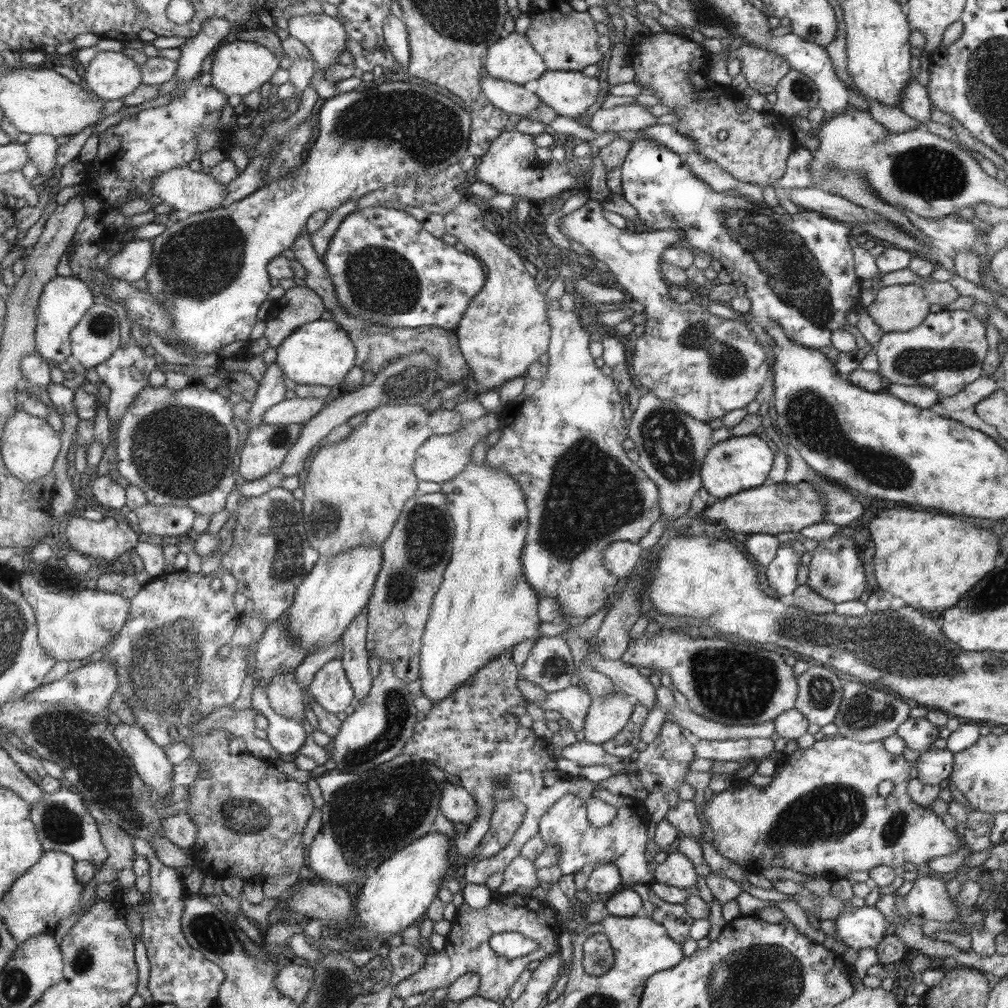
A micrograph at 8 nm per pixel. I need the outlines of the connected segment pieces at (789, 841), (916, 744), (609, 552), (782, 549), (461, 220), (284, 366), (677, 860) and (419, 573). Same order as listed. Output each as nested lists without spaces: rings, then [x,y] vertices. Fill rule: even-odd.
[[[826,736],[822,740],[816,741],[812,747],[798,748],[797,751],[789,754],[786,764],[775,768],[770,785],[757,787],[748,782],[741,788],[731,786],[720,793],[714,793],[710,801],[704,806],[704,810],[702,810],[702,816],[704,816],[704,820],[708,822],[708,826],[710,826],[712,834],[714,834],[711,846],[725,858],[742,866],[746,872],[759,873],[762,869],[780,866],[780,868],[792,869],[800,874],[823,877],[830,882],[846,878],[850,872],[869,872],[871,869],[875,869],[876,866],[892,866],[893,869],[898,871],[906,862],[916,866],[927,865],[932,858],[949,856],[964,851],[967,845],[963,842],[962,836],[958,835],[956,829],[946,827],[942,818],[936,815],[932,808],[920,806],[908,796],[908,781],[910,781],[910,778],[904,778],[904,776],[908,776],[908,770],[910,770],[910,764],[904,760],[904,756],[902,754],[892,754],[883,745],[883,741],[862,743],[859,740],[842,736]],[[882,782],[892,784],[892,790],[890,790],[888,796],[881,796],[880,792],[878,792]]]
[[[925,716],[908,717],[904,723],[900,723],[895,733],[906,742],[910,750],[923,753],[933,746],[932,743],[939,737],[939,730],[940,728]]]
[[[628,541],[611,542],[604,549],[603,564],[621,581],[628,576],[634,566],[639,567],[643,549],[638,543]]]
[[[790,541],[784,542],[784,544],[779,544],[774,560],[767,566],[768,584],[780,599],[792,594],[798,587],[796,574],[802,564],[800,558],[792,548]]]
[[[462,199],[443,218],[446,232],[472,250],[486,267],[487,284],[480,289],[479,296],[472,298],[455,333],[460,350],[467,358],[468,366],[472,367],[473,380],[484,390],[499,389],[507,381],[524,377],[526,371],[548,350],[551,326],[546,322],[544,294],[540,296],[534,278],[526,272],[522,255],[518,256],[502,242],[502,238],[484,228],[478,204]]]
[[[320,319],[298,327],[284,342],[277,346],[275,364],[282,373],[297,384],[328,386],[336,389],[336,384],[346,378],[354,366],[354,350],[350,335],[334,320]]]
[[[675,847],[667,851],[668,858],[657,864],[655,869],[655,878],[657,882],[662,882],[677,888],[693,888],[696,884],[696,872],[692,862],[680,853]]]
[[[442,492],[416,494],[404,506],[382,544],[383,568],[367,604],[366,649],[370,657],[392,664],[396,676],[410,684],[420,677],[423,633],[431,618],[435,594],[454,552],[455,522]]]

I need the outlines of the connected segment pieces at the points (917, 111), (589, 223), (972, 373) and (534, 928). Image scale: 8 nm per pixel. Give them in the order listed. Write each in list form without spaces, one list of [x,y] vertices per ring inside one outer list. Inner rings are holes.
[[[910,78],[906,88],[900,94],[900,108],[918,120],[920,126],[930,122],[931,102],[929,99],[928,90],[920,84],[916,78]]]
[[[591,198],[582,207],[560,217],[557,226],[568,240],[572,239],[586,246],[590,254],[592,252],[592,256],[597,258],[598,263],[606,264],[613,276],[613,282],[620,284],[628,297],[644,306],[644,333],[640,337],[632,336],[631,341],[634,344],[634,353],[630,371],[632,370],[640,386],[648,389],[657,398],[675,403],[679,410],[702,422],[723,418],[734,410],[746,409],[758,396],[764,378],[770,372],[770,364],[764,348],[756,344],[750,330],[742,324],[742,317],[736,320],[726,319],[710,313],[695,301],[676,303],[670,298],[669,284],[662,276],[660,259],[666,248],[680,245],[680,229],[650,231],[638,228],[633,233],[628,232],[609,223],[604,217],[601,202]]]
[[[942,310],[932,312],[914,330],[884,333],[873,352],[880,364],[878,374],[890,383],[927,386],[944,398],[959,394],[966,385],[983,376],[982,366],[988,349],[986,325],[978,316],[964,310]]]
[[[510,894],[498,896],[491,904],[482,908],[470,907],[465,902],[457,909],[455,918],[451,921],[452,929],[447,936],[447,945],[441,951],[430,951],[426,955],[426,965],[409,976],[400,985],[394,988],[394,996],[407,999],[412,995],[425,993],[428,990],[444,989],[459,981],[466,973],[478,974],[480,978],[477,996],[492,999],[494,1002],[503,1001],[510,994],[511,987],[515,985],[517,976],[527,969],[532,960],[544,961],[556,954],[556,940],[558,934],[552,926],[542,924],[556,924],[556,912],[531,896],[531,894]],[[502,932],[519,932],[538,943],[538,950],[530,952],[525,957],[507,960],[499,957],[488,940],[493,934]]]

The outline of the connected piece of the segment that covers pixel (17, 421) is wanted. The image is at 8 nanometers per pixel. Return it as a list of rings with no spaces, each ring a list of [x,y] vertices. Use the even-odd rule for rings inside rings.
[[[16,410],[3,431],[3,456],[7,467],[25,483],[36,482],[54,470],[54,461],[62,452],[62,440],[46,419]]]

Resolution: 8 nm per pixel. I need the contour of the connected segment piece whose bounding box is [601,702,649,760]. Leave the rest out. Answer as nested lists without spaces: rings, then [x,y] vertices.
[[[634,703],[634,710],[632,710],[628,724],[614,738],[601,744],[604,750],[620,759],[633,759],[637,753],[637,744],[642,740],[640,729],[648,712],[649,710],[644,704]]]

